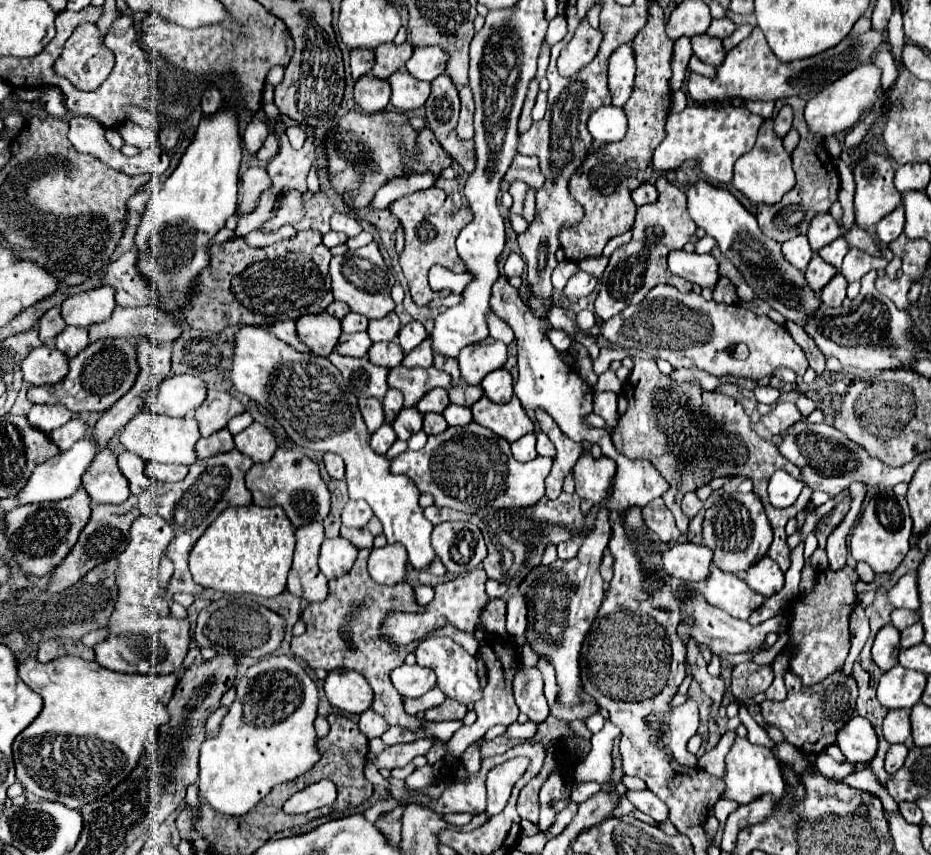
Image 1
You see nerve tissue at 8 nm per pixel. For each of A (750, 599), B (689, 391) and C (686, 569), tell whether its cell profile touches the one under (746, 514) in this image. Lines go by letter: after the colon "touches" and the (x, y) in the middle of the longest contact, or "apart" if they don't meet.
A: touches (722, 570)
B: touches (767, 517)
C: touches (710, 550)

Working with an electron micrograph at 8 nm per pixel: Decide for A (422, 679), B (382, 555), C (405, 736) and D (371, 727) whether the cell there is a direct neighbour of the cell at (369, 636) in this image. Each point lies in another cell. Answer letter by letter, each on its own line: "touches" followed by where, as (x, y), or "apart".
A: touches (391, 680)
B: touches (375, 580)
C: touches (403, 727)
D: touches (381, 716)

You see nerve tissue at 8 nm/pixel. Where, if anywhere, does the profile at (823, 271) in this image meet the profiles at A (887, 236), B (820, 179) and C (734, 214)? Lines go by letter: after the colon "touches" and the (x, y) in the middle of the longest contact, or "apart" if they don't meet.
A: apart
B: apart
C: touches (808, 285)

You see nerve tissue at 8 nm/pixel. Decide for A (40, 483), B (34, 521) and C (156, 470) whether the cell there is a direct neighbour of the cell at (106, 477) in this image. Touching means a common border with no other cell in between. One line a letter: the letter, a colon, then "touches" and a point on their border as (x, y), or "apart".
A: touches (89, 466)
B: touches (87, 493)
C: apart

